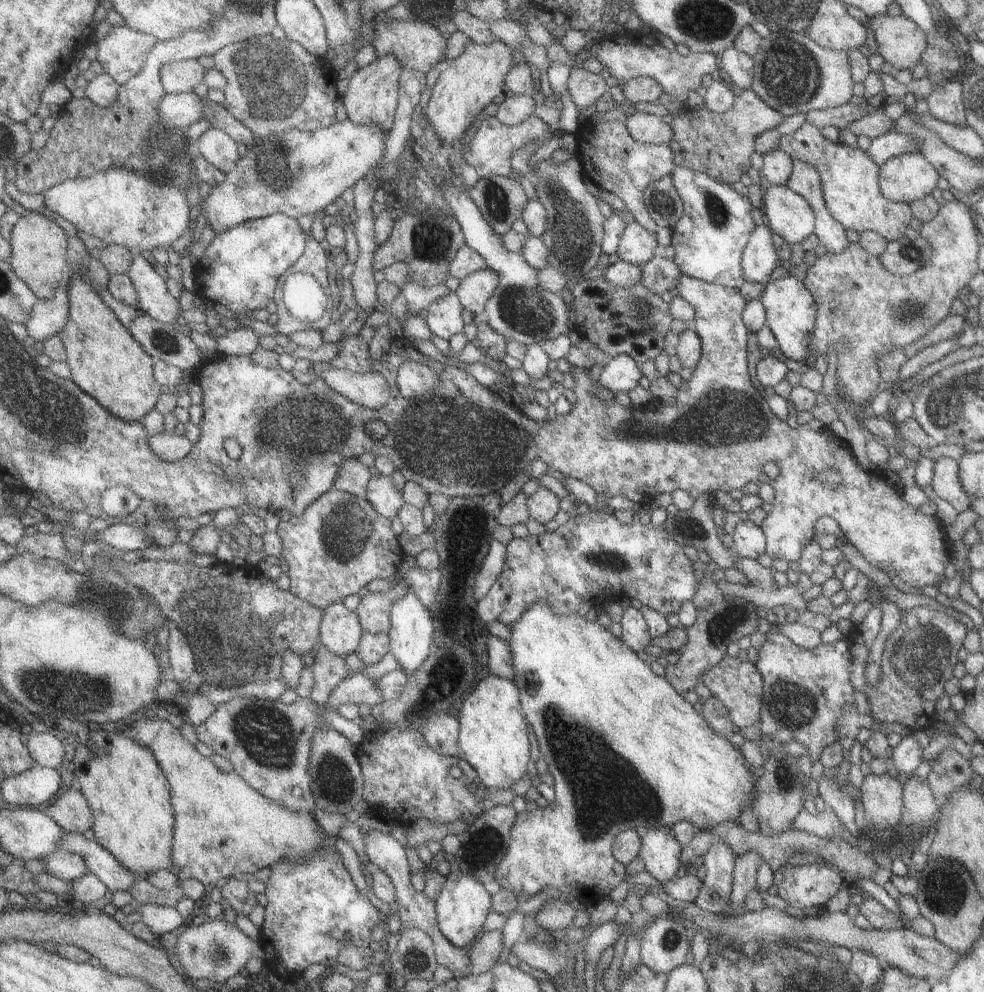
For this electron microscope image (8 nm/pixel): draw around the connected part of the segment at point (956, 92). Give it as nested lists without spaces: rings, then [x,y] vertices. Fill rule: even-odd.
[[[960,79],[942,81],[934,86],[927,98],[929,113],[944,122],[967,126],[967,110]]]

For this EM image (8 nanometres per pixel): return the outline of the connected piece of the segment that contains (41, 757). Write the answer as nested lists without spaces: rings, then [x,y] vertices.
[[[33,731],[27,745],[38,765],[60,769],[66,760],[67,744],[64,744],[60,736],[53,732]]]

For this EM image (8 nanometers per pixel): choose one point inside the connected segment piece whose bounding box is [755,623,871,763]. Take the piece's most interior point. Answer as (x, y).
(805, 691)

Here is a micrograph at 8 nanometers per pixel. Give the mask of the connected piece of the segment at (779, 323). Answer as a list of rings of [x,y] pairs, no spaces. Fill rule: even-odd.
[[[792,275],[770,280],[759,299],[765,308],[766,324],[772,330],[784,356],[796,361],[806,360],[811,348],[811,334],[817,321],[817,302],[803,281]]]

